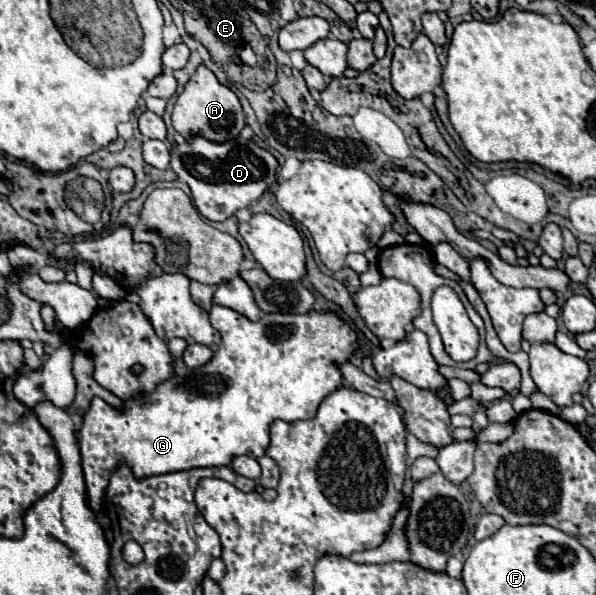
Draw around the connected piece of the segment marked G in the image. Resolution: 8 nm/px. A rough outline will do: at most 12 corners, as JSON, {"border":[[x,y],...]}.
{"border":[[215,304],[221,344],[123,412],[91,400],[79,448],[101,510],[137,478],[265,456],[359,350],[337,312]]}

